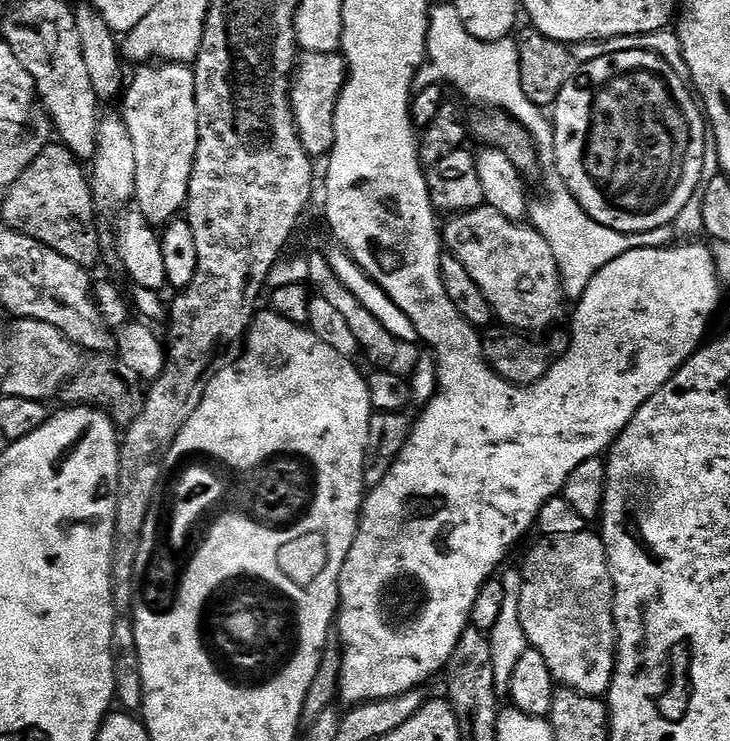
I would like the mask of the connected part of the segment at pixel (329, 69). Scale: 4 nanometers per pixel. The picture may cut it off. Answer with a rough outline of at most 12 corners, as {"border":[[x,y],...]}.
{"border":[[301,55],[292,113],[302,146],[327,157],[348,77],[343,55]]}

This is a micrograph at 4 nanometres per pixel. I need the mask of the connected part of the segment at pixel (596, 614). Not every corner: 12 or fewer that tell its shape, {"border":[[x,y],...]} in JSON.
{"border":[[603,539],[528,552],[520,617],[557,685],[603,697],[616,591]]}

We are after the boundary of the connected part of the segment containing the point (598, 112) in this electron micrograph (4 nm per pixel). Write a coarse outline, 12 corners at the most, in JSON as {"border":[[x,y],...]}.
{"border":[[652,52],[579,65],[555,175],[610,230],[672,224],[706,117]]}

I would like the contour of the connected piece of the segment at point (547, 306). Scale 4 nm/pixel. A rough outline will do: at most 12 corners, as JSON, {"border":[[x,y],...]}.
{"border":[[487,206],[443,247],[501,325],[540,334],[564,304],[554,250]]}

